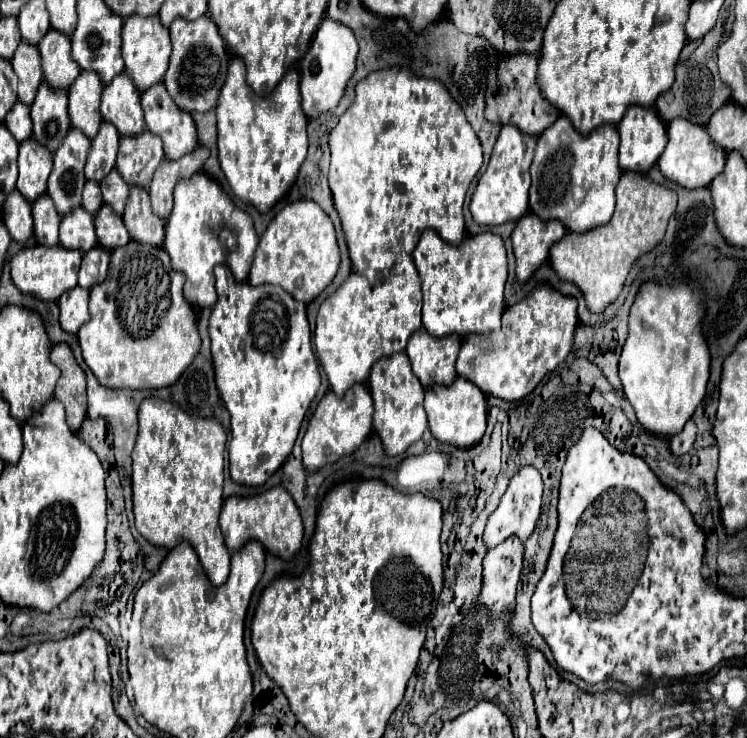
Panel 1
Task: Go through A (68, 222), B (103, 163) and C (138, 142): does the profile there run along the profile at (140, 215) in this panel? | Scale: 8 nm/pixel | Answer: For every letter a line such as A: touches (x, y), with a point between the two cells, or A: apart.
A: apart
B: apart
C: touches (139, 186)

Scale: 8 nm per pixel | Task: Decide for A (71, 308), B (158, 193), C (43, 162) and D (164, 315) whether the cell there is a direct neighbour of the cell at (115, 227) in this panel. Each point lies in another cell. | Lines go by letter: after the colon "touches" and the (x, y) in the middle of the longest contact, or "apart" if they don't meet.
A: apart
B: apart
C: apart
D: touches (121, 246)

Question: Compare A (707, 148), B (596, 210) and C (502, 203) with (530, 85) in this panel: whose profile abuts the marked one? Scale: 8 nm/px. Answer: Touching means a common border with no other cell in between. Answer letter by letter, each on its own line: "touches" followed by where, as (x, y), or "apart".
A: apart
B: touches (550, 125)
C: touches (519, 129)

